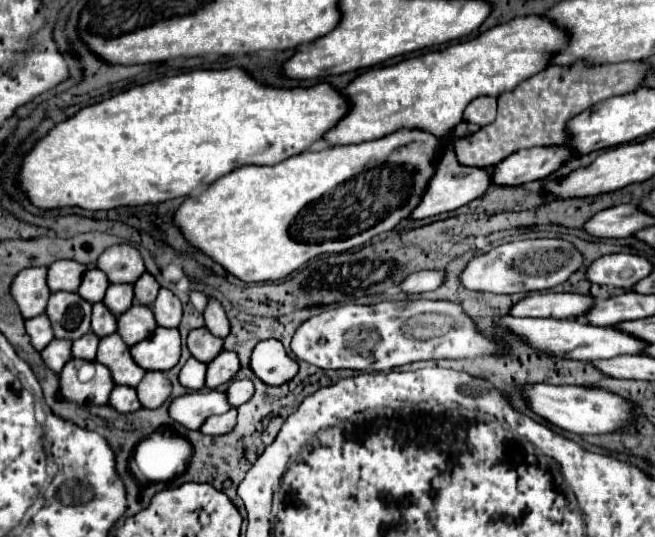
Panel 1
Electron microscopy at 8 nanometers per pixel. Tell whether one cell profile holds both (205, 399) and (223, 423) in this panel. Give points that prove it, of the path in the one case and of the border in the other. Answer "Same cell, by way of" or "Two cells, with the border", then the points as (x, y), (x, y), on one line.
Two cells, with the border (200, 429), (202, 427), (202, 424), (204, 424), (204, 422), (208, 418), (210, 418), (210, 416), (225, 414), (226, 412), (229, 412), (233, 407)

